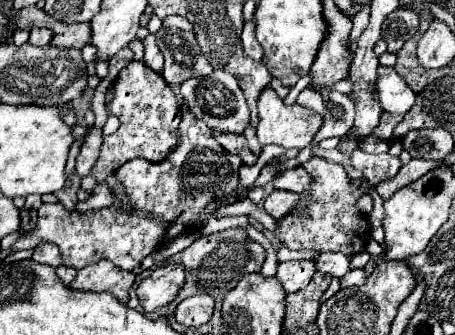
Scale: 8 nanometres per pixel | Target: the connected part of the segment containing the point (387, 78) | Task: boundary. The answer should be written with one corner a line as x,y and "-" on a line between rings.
378,68
378,86
380,86
380,104
390,114
404,114
414,102
410,86
396,74
394,68

